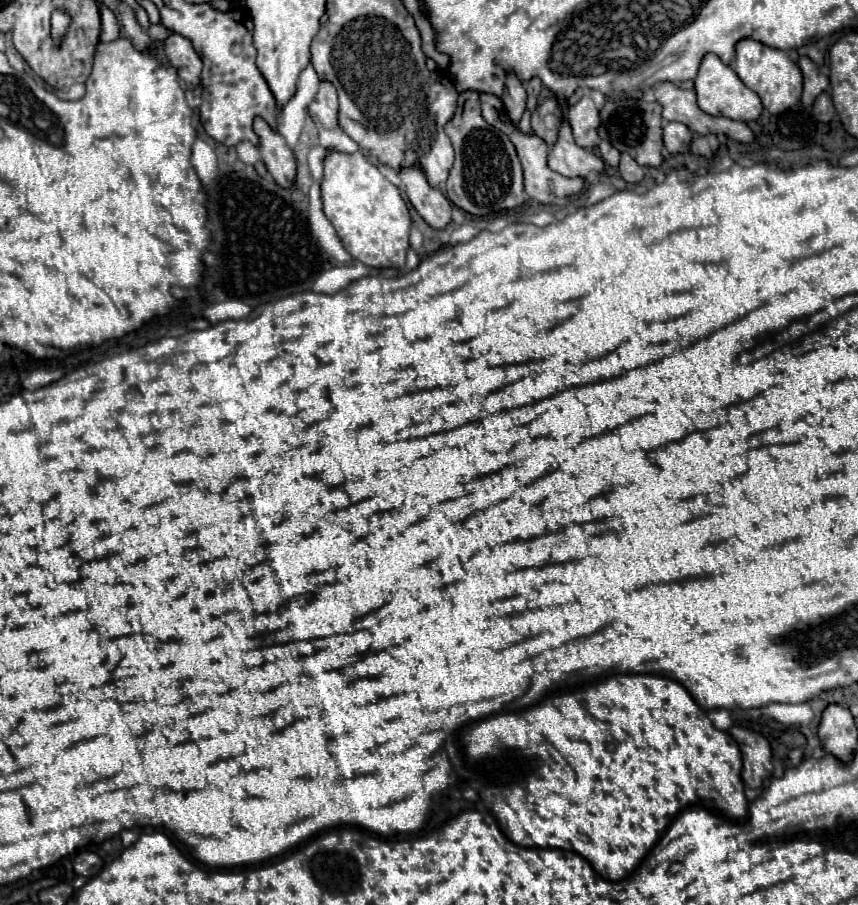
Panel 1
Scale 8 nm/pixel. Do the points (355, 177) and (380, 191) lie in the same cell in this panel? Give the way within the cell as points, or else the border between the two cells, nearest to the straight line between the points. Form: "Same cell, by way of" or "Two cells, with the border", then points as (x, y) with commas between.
Same cell, by way of (368, 180)

